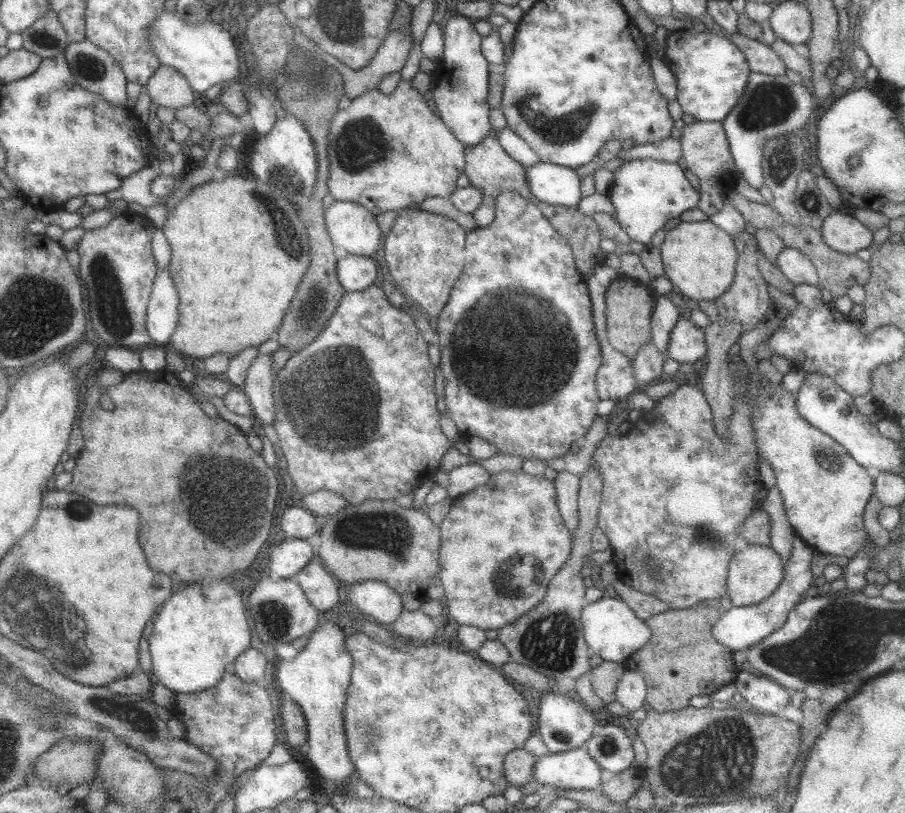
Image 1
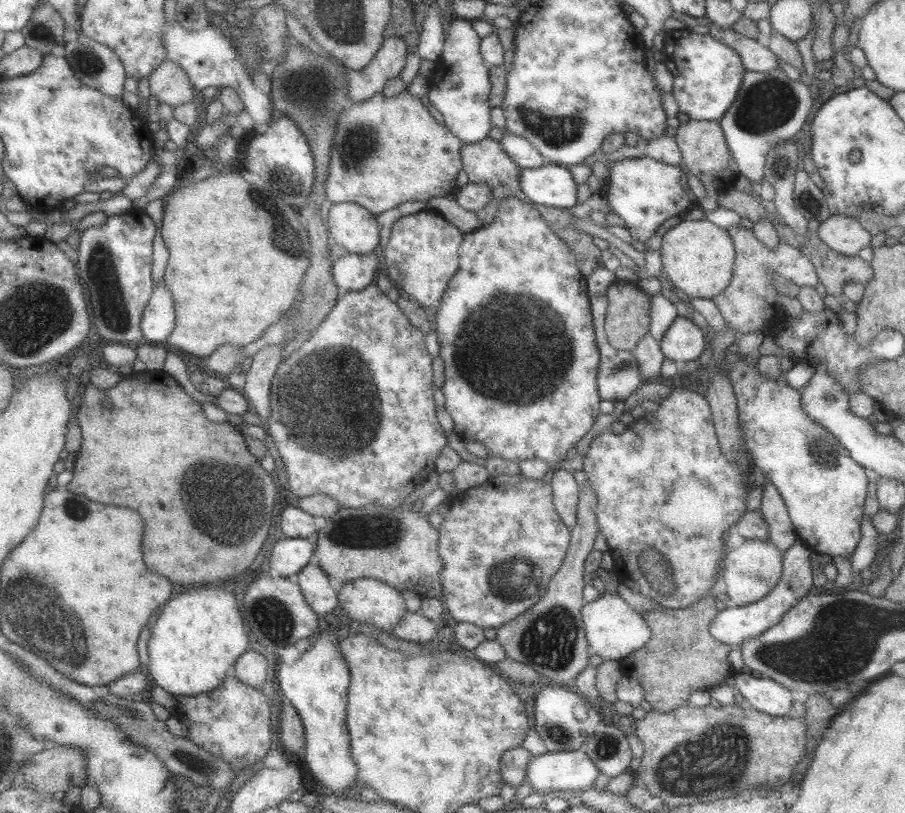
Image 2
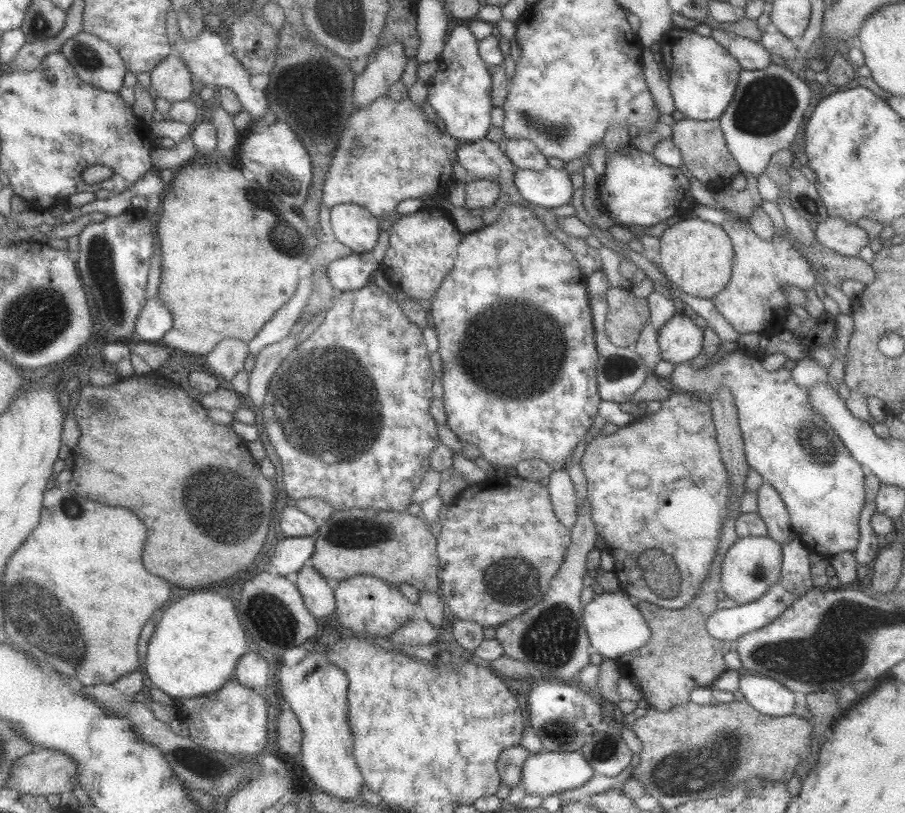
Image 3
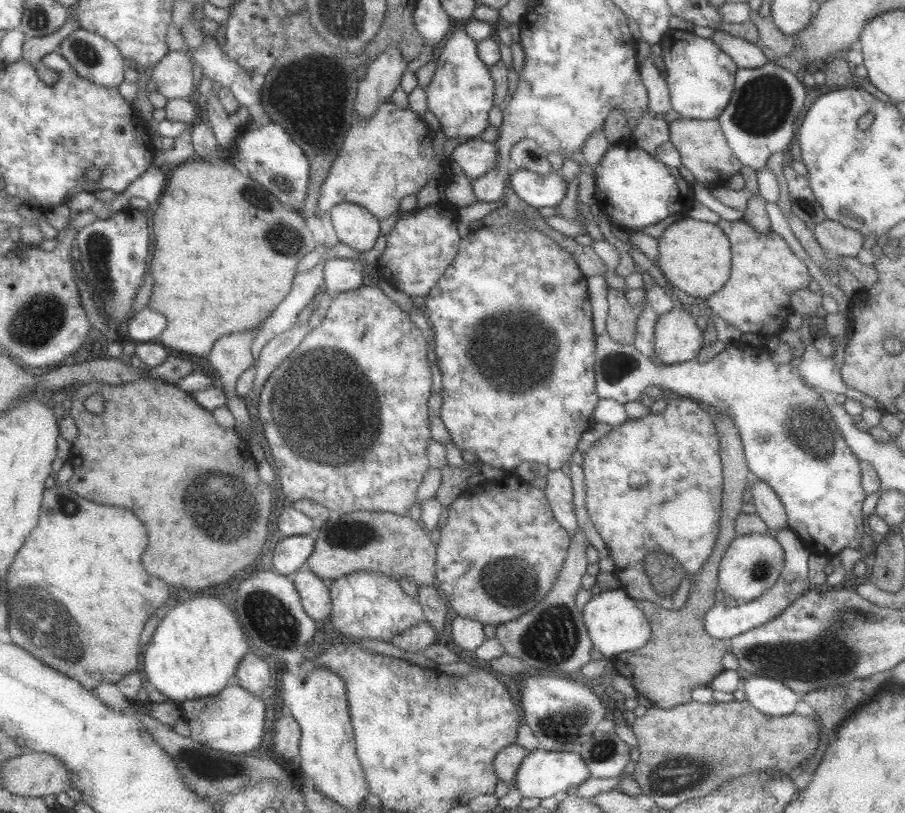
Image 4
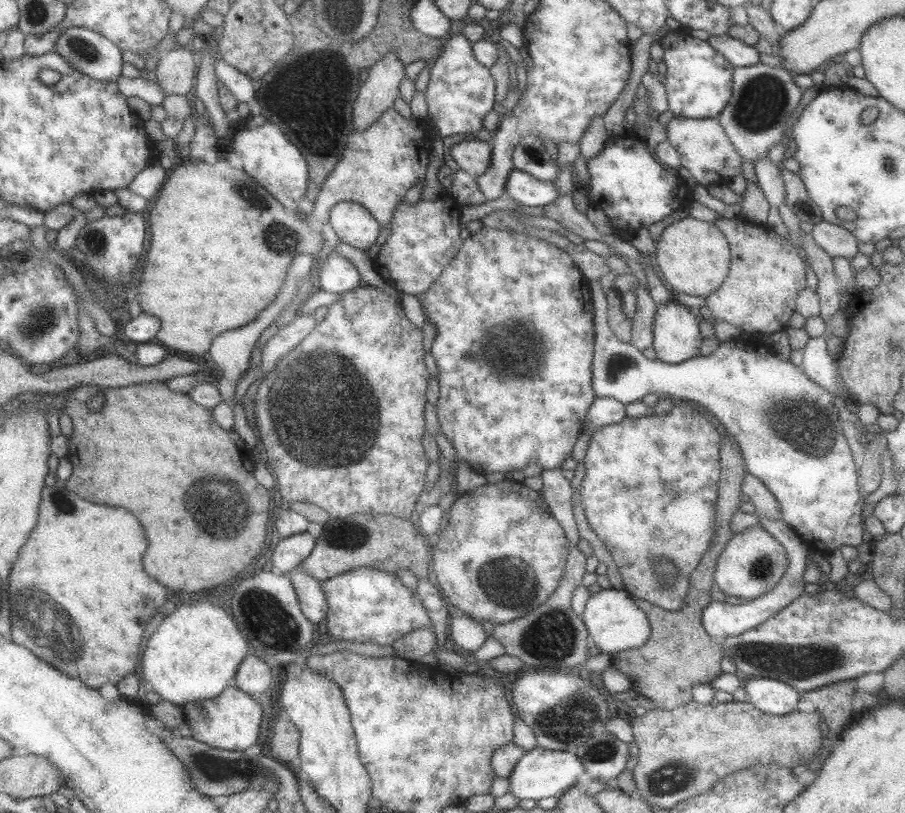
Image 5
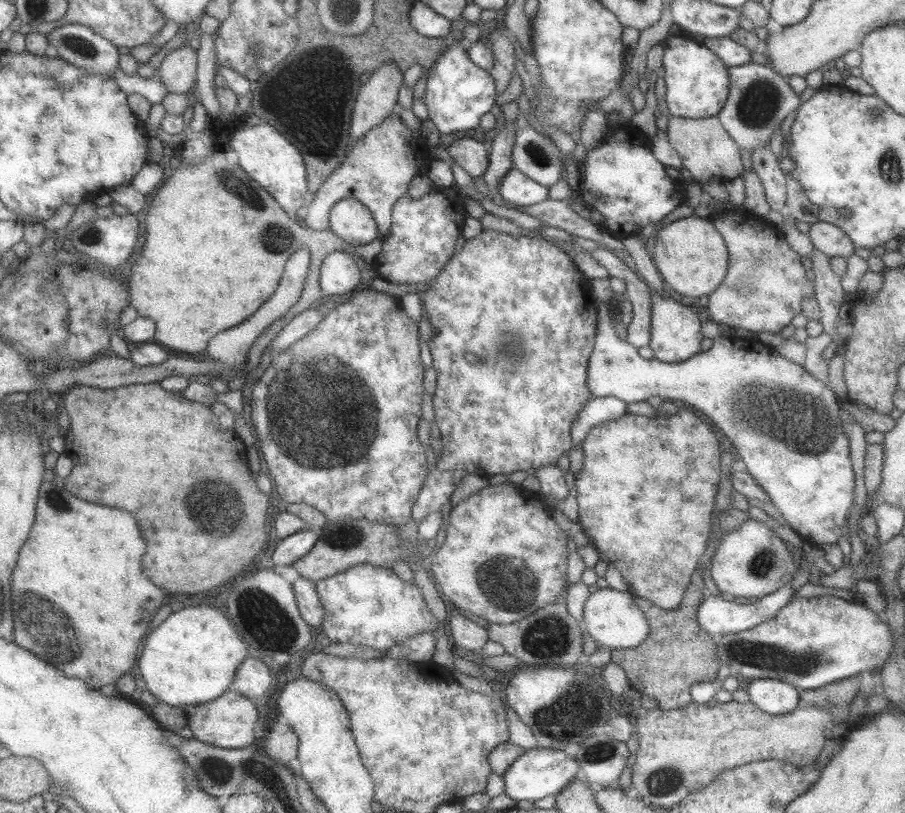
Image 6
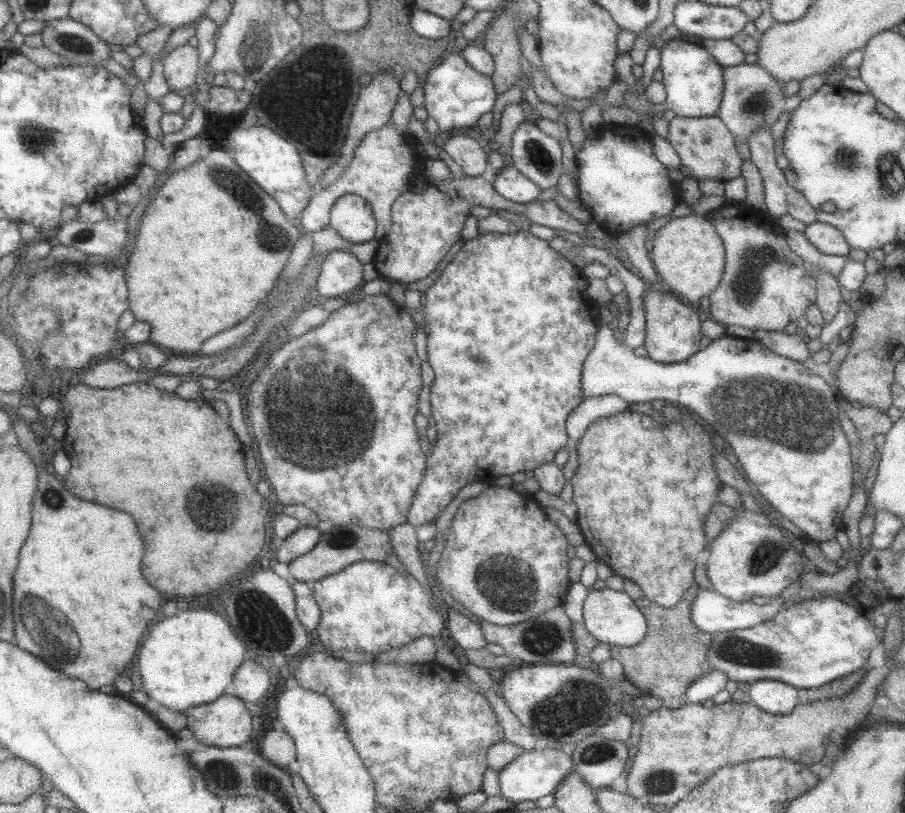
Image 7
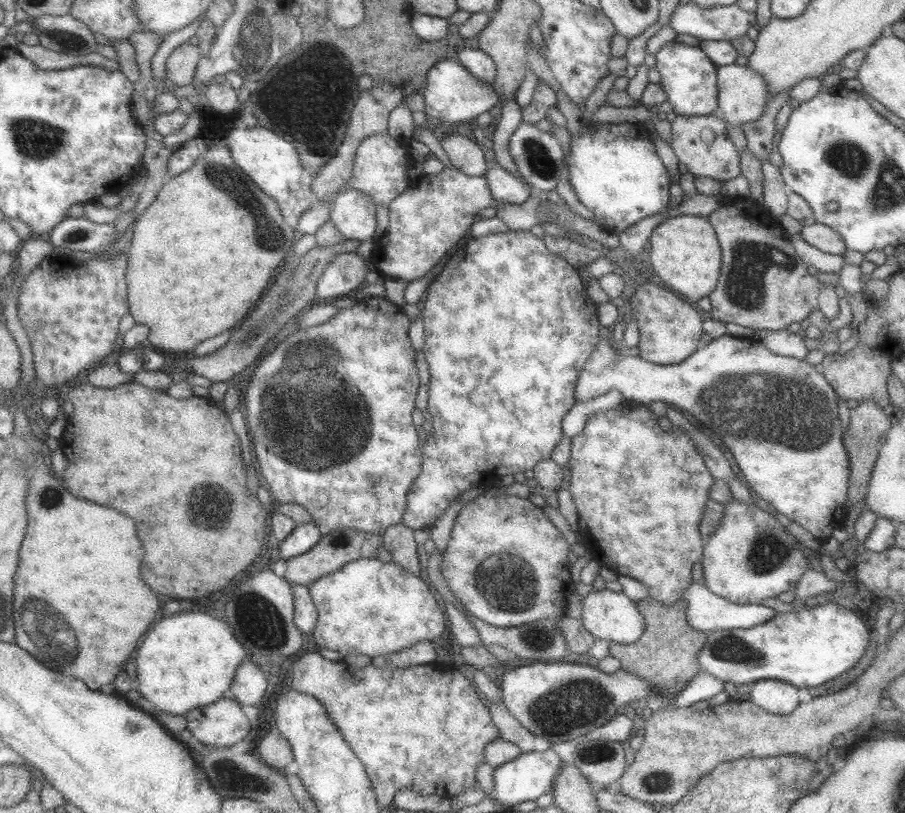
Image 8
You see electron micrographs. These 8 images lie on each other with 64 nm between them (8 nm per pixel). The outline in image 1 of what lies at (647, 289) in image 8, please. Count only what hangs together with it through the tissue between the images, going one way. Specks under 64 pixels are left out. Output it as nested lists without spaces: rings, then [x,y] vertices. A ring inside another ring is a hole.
[[[680,317],[670,333],[667,358],[679,363],[694,364],[707,355],[707,342],[704,329],[696,326],[690,318]]]

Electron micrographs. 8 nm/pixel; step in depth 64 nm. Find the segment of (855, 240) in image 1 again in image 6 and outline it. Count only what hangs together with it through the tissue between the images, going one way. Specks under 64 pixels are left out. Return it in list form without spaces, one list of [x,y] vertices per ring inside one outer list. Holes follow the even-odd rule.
[[[818,221],[811,224],[807,234],[814,245],[815,250],[828,256],[843,256],[848,258],[854,255],[856,249],[848,235],[837,226],[829,222]]]

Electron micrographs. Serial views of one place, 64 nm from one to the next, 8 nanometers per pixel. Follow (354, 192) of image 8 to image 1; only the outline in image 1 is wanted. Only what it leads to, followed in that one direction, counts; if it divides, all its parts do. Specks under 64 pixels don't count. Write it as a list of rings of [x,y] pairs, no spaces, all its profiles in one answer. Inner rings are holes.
[[[336,201],[327,210],[327,224],[336,244],[350,254],[374,257],[385,242],[378,215],[358,202]]]

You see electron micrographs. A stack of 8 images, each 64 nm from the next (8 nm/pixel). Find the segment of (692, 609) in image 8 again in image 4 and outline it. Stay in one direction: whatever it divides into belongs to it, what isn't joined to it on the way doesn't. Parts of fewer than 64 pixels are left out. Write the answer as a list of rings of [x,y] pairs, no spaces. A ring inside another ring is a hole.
[[[784,527],[774,532],[769,530],[769,533],[782,546],[785,554],[784,569],[780,578],[778,578],[772,589],[766,591],[757,599],[751,600],[752,602],[741,603],[737,606],[726,606],[724,604],[712,606],[708,610],[708,614],[706,614],[704,620],[705,629],[712,638],[729,640],[747,630],[756,629],[766,624],[766,622],[770,622],[776,616],[780,616],[799,596],[804,596],[804,594],[813,588],[808,578],[808,560],[811,553],[804,546],[802,539],[789,527]]]

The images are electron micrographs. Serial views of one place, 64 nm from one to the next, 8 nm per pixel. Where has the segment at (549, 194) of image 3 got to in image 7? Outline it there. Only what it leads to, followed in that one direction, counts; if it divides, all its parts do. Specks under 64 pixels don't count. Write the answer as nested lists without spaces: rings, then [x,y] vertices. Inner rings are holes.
[[[508,166],[495,175],[495,187],[506,199],[512,200],[518,208],[528,203],[538,201],[543,188],[528,178],[518,167]]]

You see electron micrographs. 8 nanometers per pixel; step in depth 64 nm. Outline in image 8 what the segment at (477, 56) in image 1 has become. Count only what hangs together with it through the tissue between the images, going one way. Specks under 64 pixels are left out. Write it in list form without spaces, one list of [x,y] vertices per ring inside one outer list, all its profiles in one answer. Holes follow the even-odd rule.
[[[446,59],[440,62],[429,74],[429,82],[425,91],[426,112],[446,124],[465,124],[468,120],[476,120],[480,114],[489,112],[494,106],[502,103],[503,96],[495,88],[495,84],[486,83],[472,75],[472,71],[464,66],[460,60]]]

